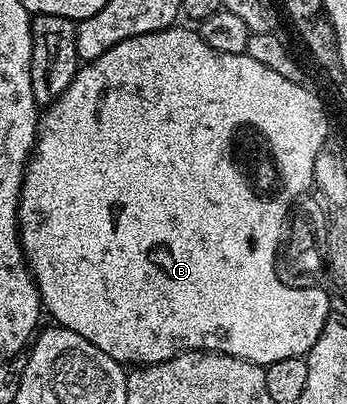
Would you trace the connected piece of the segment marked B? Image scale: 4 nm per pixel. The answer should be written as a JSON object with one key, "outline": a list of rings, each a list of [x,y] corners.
{"outline":[[[181,27],[127,38],[119,42],[119,46],[111,46],[107,54],[82,63],[71,86],[40,113],[37,143],[25,166],[21,201],[17,207],[17,233],[21,235],[25,262],[41,293],[41,307],[48,315],[49,312],[53,315],[54,325],[87,338],[91,346],[99,346],[103,354],[115,358],[122,366],[158,364],[178,352],[222,352],[262,366],[283,362],[283,358],[304,357],[311,346],[315,346],[327,319],[325,292],[321,286],[315,286],[309,296],[285,296],[285,288],[280,288],[277,281],[271,279],[271,250],[277,246],[273,212],[265,212],[267,206],[247,198],[245,183],[237,177],[237,172],[233,172],[233,164],[229,164],[227,145],[233,128],[237,128],[241,120],[253,120],[256,128],[265,128],[265,132],[269,132],[269,140],[273,140],[271,152],[277,152],[281,171],[289,184],[297,190],[301,187],[307,190],[313,184],[313,163],[319,148],[331,136],[325,108],[304,83],[296,84],[275,74],[275,70],[267,70],[267,66],[255,62],[250,56],[211,50],[211,46],[203,42],[200,31]]]}

